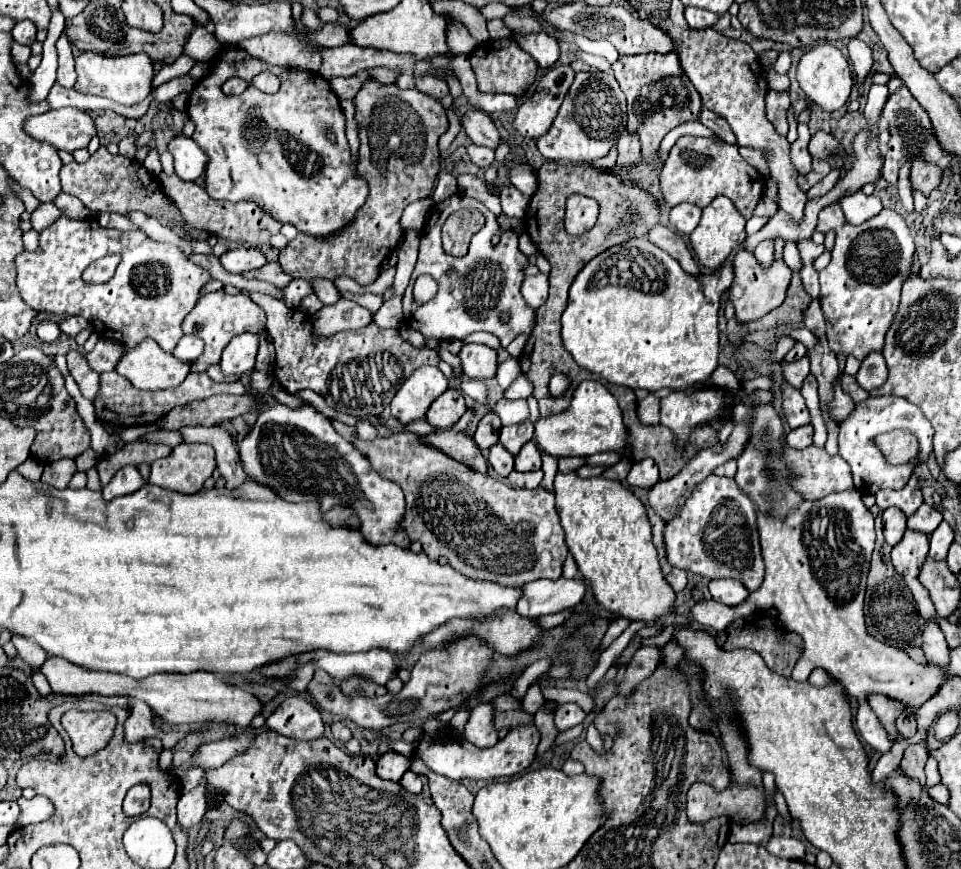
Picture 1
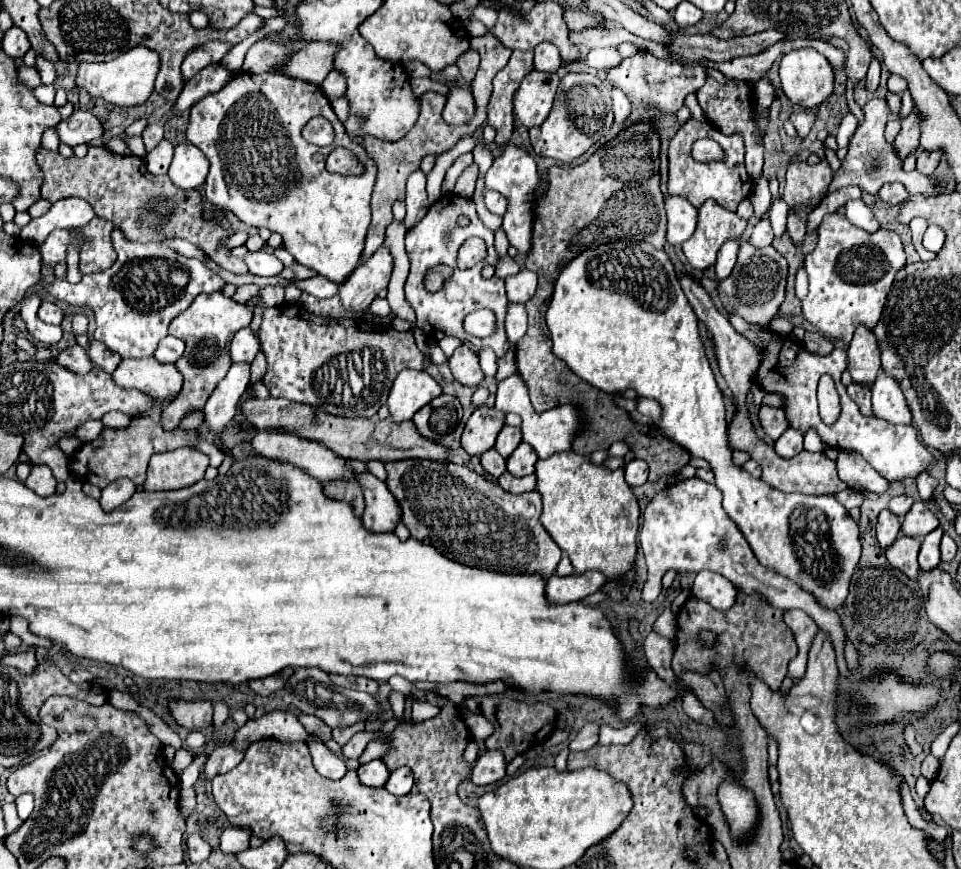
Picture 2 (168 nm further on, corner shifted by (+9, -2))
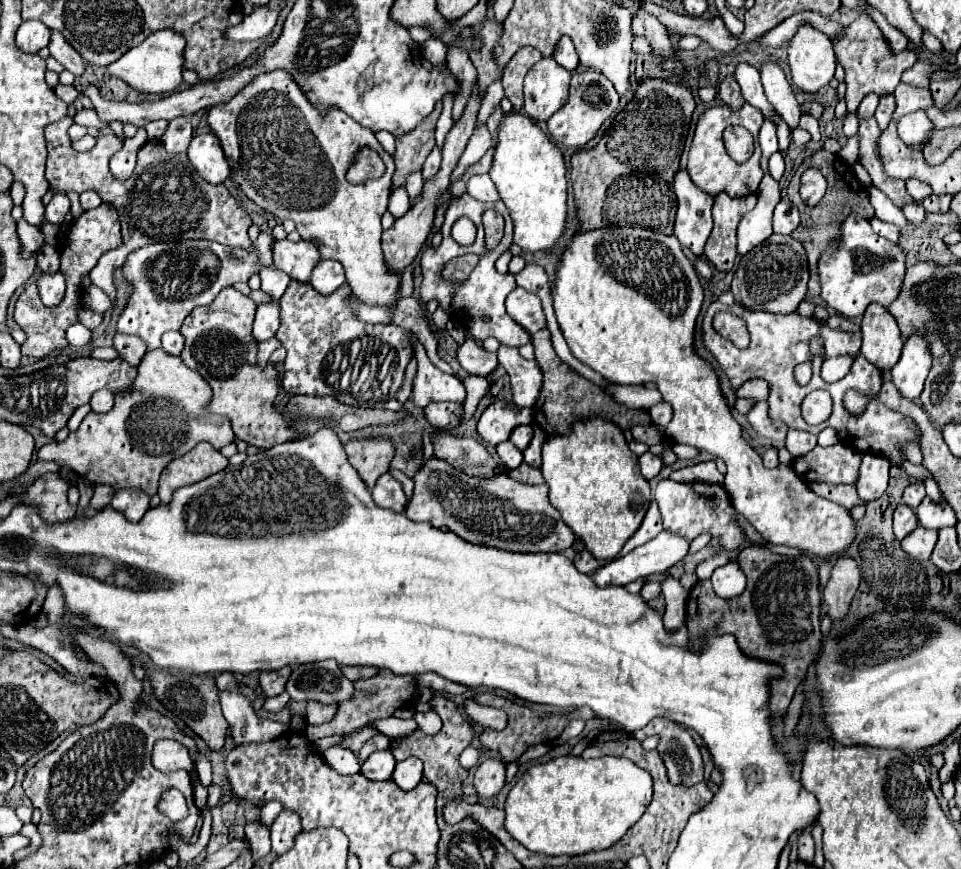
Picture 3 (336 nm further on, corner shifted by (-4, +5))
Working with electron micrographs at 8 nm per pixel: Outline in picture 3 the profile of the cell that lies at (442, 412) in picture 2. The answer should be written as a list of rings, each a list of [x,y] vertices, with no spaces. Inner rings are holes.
[[[439,402],[429,404],[425,408],[425,418],[433,428],[453,430],[459,426],[459,420],[463,416],[463,404],[451,404],[451,402]]]

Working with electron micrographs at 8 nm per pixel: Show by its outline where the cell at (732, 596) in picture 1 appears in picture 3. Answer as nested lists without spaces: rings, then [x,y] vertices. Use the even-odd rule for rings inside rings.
[[[729,562],[725,566],[719,566],[713,572],[711,584],[713,584],[715,594],[721,598],[739,596],[739,592],[743,592],[743,588],[745,588],[745,574],[737,562]]]

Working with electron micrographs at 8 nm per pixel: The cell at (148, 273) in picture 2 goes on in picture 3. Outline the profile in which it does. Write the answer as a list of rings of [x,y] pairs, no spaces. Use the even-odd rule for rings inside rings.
[[[179,240],[179,242],[161,242],[161,244],[143,246],[143,248],[131,252],[123,266],[123,276],[135,286],[135,292],[117,322],[117,332],[141,336],[149,344],[149,348],[155,350],[161,344],[163,332],[179,330],[185,316],[193,308],[209,306],[223,288],[233,286],[235,282],[247,282],[253,274],[259,274],[261,268],[265,268],[265,266],[261,264],[261,258],[259,258],[259,252],[255,246],[251,250],[245,250],[245,248],[223,246],[223,244],[211,242],[211,240]]]

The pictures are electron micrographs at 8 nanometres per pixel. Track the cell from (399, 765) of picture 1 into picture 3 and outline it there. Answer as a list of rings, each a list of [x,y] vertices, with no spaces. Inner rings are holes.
[[[389,750],[383,752],[373,752],[363,764],[361,764],[361,774],[369,780],[387,780],[391,778],[395,770],[395,758]]]

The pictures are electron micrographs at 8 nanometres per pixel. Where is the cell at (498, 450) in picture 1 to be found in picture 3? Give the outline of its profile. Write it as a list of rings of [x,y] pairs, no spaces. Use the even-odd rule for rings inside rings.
[[[501,442],[499,446],[497,446],[497,454],[499,454],[499,458],[501,458],[501,462],[507,466],[507,468],[517,468],[521,462],[523,462],[523,454],[521,454],[521,450],[517,450],[515,446],[513,446],[513,442]]]

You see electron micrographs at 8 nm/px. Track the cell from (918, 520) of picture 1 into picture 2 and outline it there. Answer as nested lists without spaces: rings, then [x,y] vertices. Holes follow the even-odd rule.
[[[916,501],[902,521],[902,533],[908,537],[926,537],[936,527],[938,527],[936,515],[922,501]]]

